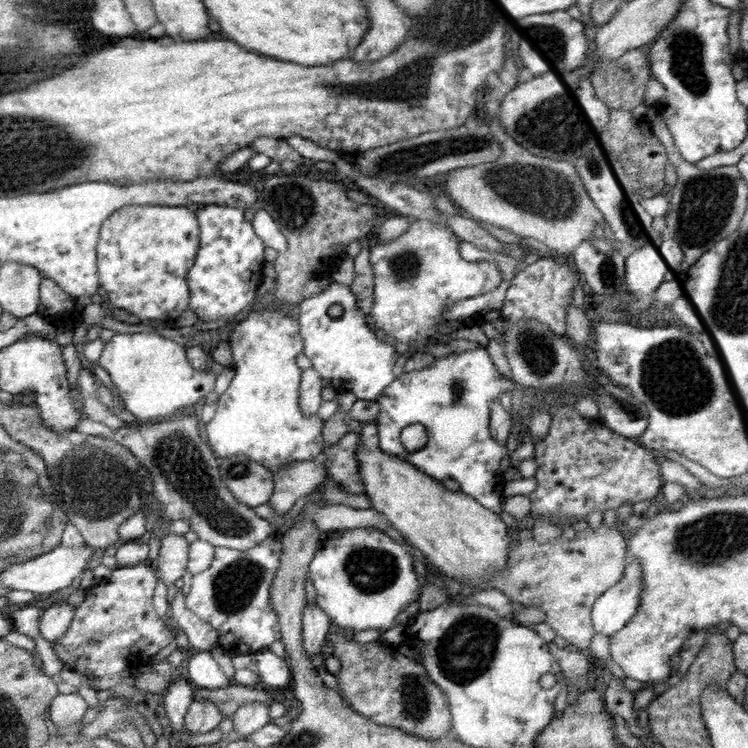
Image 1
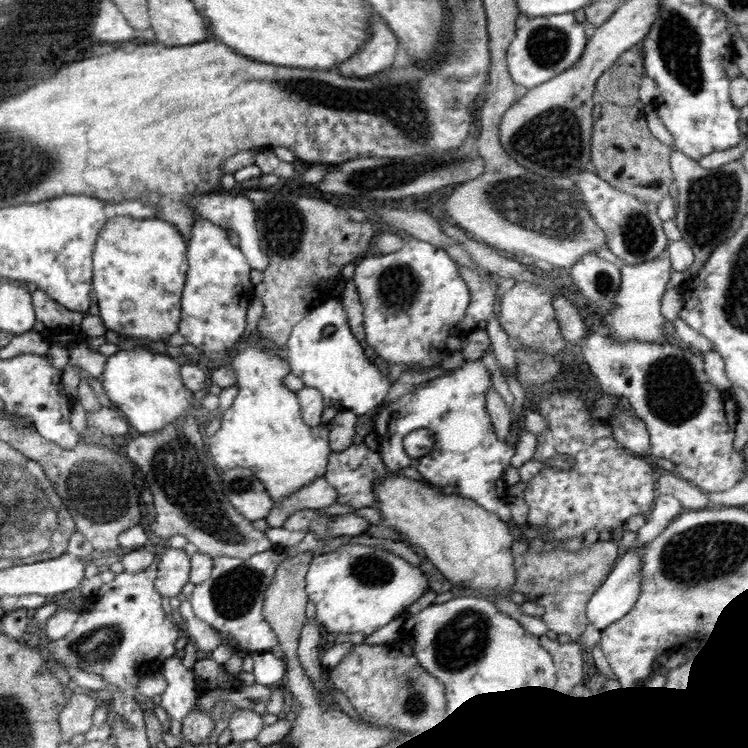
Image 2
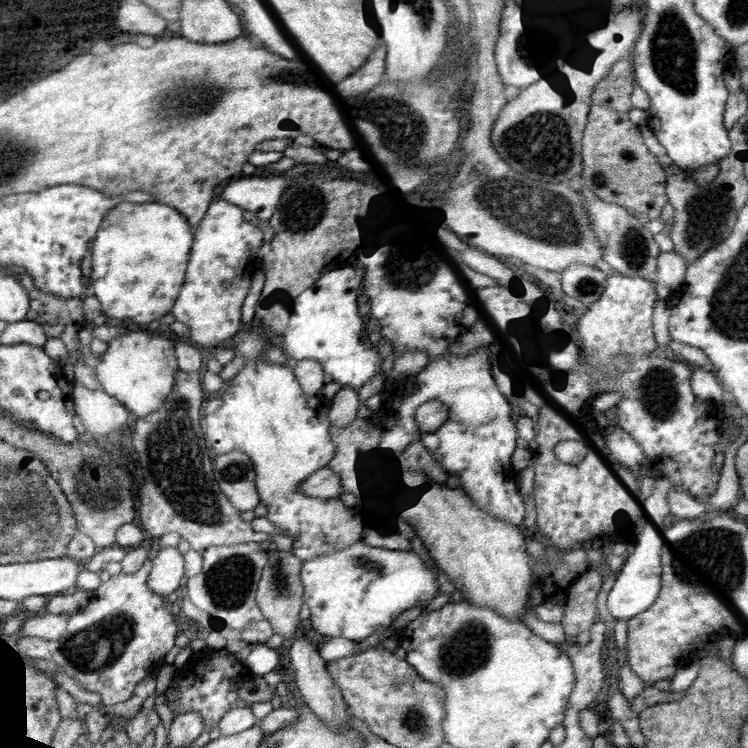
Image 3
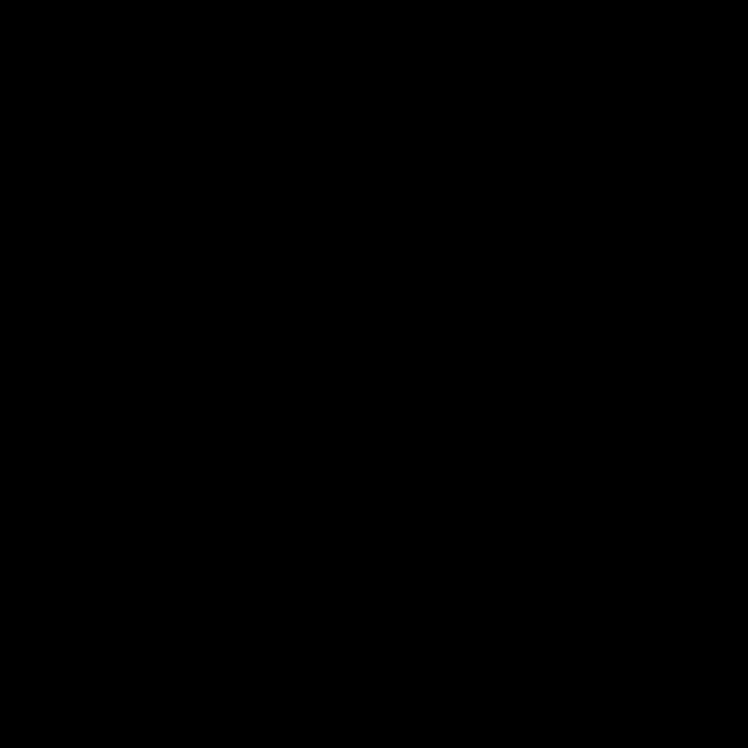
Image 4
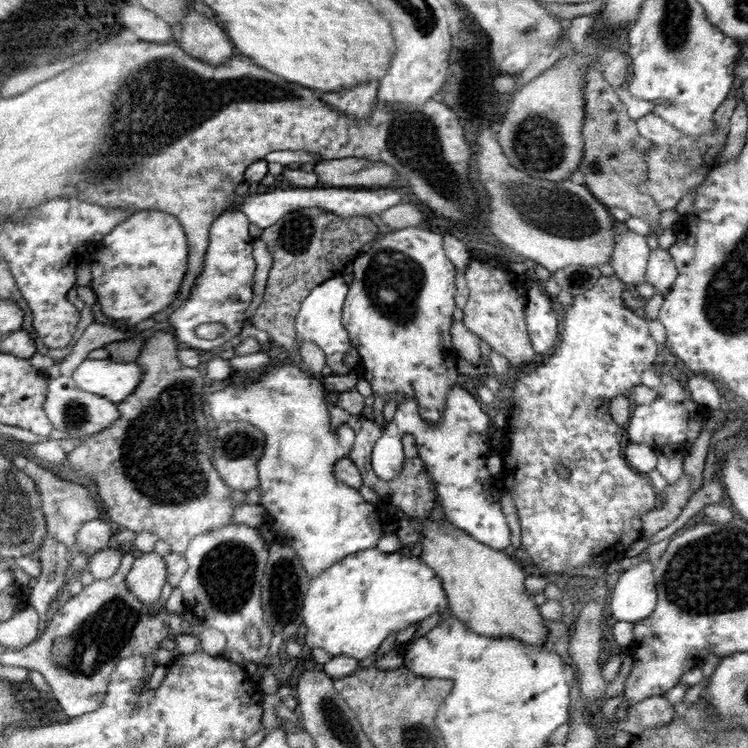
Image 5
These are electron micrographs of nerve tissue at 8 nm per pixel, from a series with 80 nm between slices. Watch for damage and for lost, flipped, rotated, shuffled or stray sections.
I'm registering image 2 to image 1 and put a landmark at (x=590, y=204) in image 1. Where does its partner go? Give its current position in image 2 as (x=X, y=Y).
(x=583, y=216)

